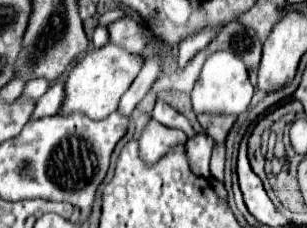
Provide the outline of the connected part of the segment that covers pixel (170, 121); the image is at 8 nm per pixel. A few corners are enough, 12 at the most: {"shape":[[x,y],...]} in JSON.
{"shape":[[157,100],[153,118],[163,126],[197,134],[181,112]]}

